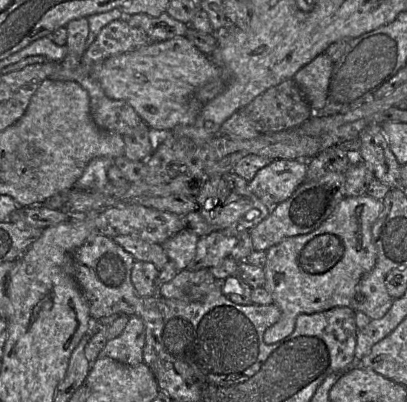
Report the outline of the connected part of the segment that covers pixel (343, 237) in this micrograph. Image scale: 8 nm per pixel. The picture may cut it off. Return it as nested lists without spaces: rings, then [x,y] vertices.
[[[367,195],[345,197],[332,215],[316,230],[305,235],[286,238],[266,251],[266,264],[263,268],[266,281],[263,288],[271,294],[273,304],[281,312],[280,319],[264,332],[263,338],[266,344],[274,344],[288,337],[294,331],[296,318],[300,314],[313,314],[335,307],[350,307],[362,276],[371,271],[376,264],[374,225],[383,209],[383,201]]]

